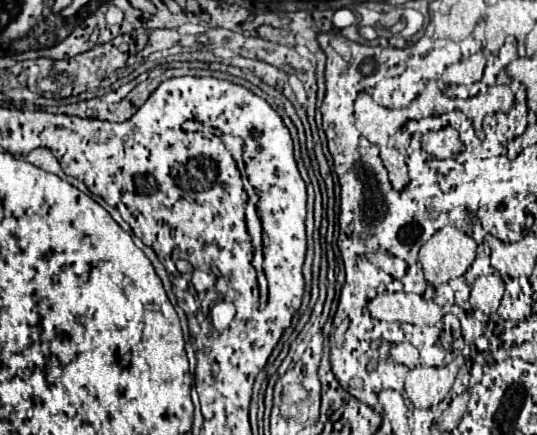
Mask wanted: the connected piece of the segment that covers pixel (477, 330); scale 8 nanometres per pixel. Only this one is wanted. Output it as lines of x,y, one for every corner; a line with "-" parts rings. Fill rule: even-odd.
466,314
463,317
458,317
461,325
461,329
464,337
464,341
467,343
472,342
477,337
481,336
481,322
475,318
466,318

